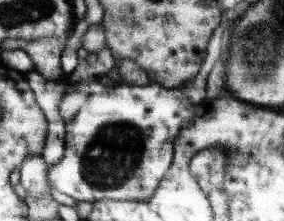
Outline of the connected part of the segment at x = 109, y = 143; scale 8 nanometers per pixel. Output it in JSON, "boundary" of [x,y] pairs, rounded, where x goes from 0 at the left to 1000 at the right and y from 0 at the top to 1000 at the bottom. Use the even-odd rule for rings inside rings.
{"boundary":[[[352,353],[296,357],[268,367],[268,376],[239,376],[218,448],[204,452],[204,480],[211,507],[232,552],[232,611],[229,611],[229,692],[211,733],[169,769],[169,824],[176,824],[180,851],[197,851],[204,869],[222,869],[239,887],[254,887],[268,914],[324,914],[359,900],[394,905],[444,905],[444,910],[518,910],[535,896],[542,869],[553,869],[556,833],[581,805],[585,778],[595,778],[599,742],[609,742],[613,679],[620,670],[620,615],[630,615],[641,575],[655,575],[655,557],[669,557],[669,538],[683,534],[683,520],[697,507],[697,471],[683,471],[662,452],[641,403],[613,407],[613,398],[585,398],[563,376],[528,371],[518,385],[465,385],[444,371],[423,371],[401,394],[380,398],[366,380],[352,376]]]}

